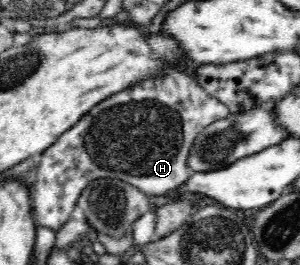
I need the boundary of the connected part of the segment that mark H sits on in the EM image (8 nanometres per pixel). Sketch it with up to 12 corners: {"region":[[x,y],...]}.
{"region":[[171,68],[101,101],[39,155],[57,233],[99,178],[163,195],[229,109]]}

